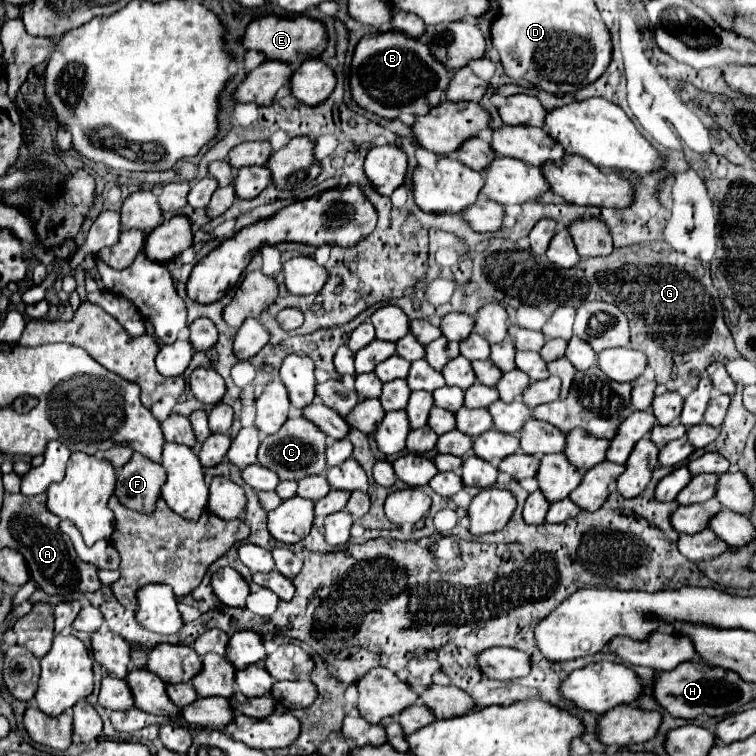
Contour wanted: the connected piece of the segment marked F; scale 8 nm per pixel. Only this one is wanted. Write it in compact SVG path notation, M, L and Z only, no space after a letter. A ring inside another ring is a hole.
M133 453L133 457L117 473L115 497L129 509L151 513L165 483L165 469L147 457Z

